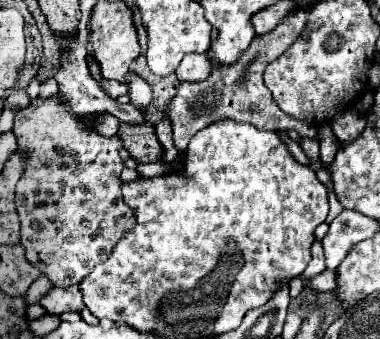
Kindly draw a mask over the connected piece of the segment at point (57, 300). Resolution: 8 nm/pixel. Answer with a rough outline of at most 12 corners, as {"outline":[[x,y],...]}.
{"outline":[[52,287],[40,301],[48,315],[82,311],[80,287]]}

